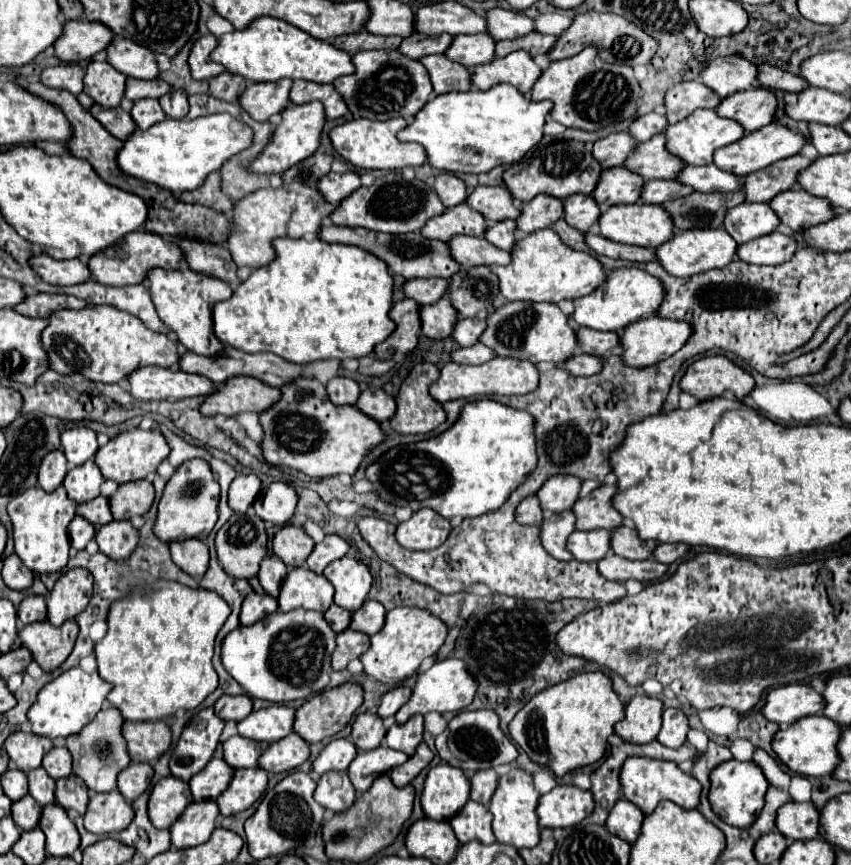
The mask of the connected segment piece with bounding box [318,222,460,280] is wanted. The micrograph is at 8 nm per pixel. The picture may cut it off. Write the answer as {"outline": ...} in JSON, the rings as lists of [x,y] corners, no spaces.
{"outline":[[[322,224],[318,238],[322,242],[338,242],[338,244],[352,244],[358,246],[374,256],[378,256],[382,262],[386,262],[388,270],[392,274],[404,276],[404,278],[450,278],[460,270],[460,264],[450,256],[446,242],[440,240],[428,240],[424,236],[416,236],[416,232],[394,236],[394,234],[384,234],[384,232],[370,232],[368,228],[338,228],[336,224]]]}

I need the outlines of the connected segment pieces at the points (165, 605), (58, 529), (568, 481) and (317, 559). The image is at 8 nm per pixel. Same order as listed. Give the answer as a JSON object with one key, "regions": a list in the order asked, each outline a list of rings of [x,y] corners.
{"regions":[[[[158,580],[148,590],[136,588],[130,598],[112,604],[108,634],[94,648],[100,678],[114,686],[108,694],[108,702],[118,708],[128,722],[162,720],[178,710],[194,710],[200,706],[204,698],[218,688],[218,674],[212,666],[214,640],[228,616],[230,606],[216,592],[188,588],[168,580]]],[[[40,486],[30,488],[10,500],[8,514],[12,520],[12,534],[14,534],[14,548],[22,562],[36,574],[60,572],[68,564],[68,524],[74,518],[74,502],[66,498],[64,486],[56,488],[54,492],[44,492]]],[[[570,474],[550,476],[536,494],[538,500],[540,500],[540,506],[546,512],[570,510],[572,504],[576,502],[576,498],[578,498],[580,484],[582,484],[580,478],[570,476]]],[[[328,534],[320,544],[314,546],[312,554],[308,556],[308,568],[316,574],[322,574],[330,562],[344,558],[348,550],[350,550],[350,544],[344,538],[340,538],[338,534]]]]}

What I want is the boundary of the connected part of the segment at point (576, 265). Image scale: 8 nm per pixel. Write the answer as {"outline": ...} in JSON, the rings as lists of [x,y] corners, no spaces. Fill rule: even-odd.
{"outline":[[[550,228],[546,230],[538,230],[528,234],[524,240],[518,240],[514,244],[514,252],[510,252],[512,262],[506,266],[490,266],[490,270],[498,276],[500,280],[500,294],[506,300],[530,300],[530,302],[560,302],[560,300],[574,300],[580,296],[590,294],[592,290],[598,288],[598,284],[602,284],[602,280],[606,278],[606,270],[600,266],[600,262],[586,254],[586,252],[576,252],[572,248],[568,248]]]}

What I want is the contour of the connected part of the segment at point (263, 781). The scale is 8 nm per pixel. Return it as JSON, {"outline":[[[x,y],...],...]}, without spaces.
{"outline":[[[264,768],[234,770],[230,786],[218,796],[216,804],[220,806],[220,812],[224,816],[238,814],[250,808],[260,798],[260,794],[266,790],[266,784],[268,784],[268,772]]]}

